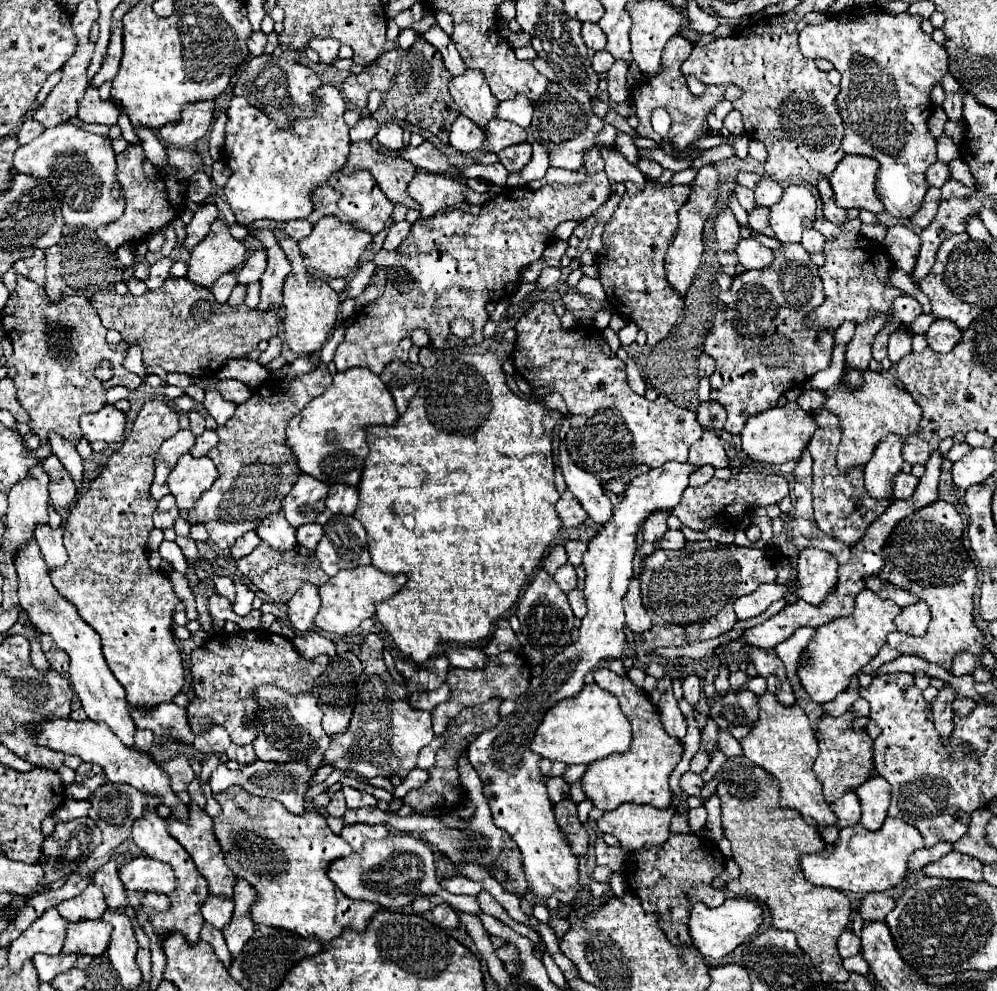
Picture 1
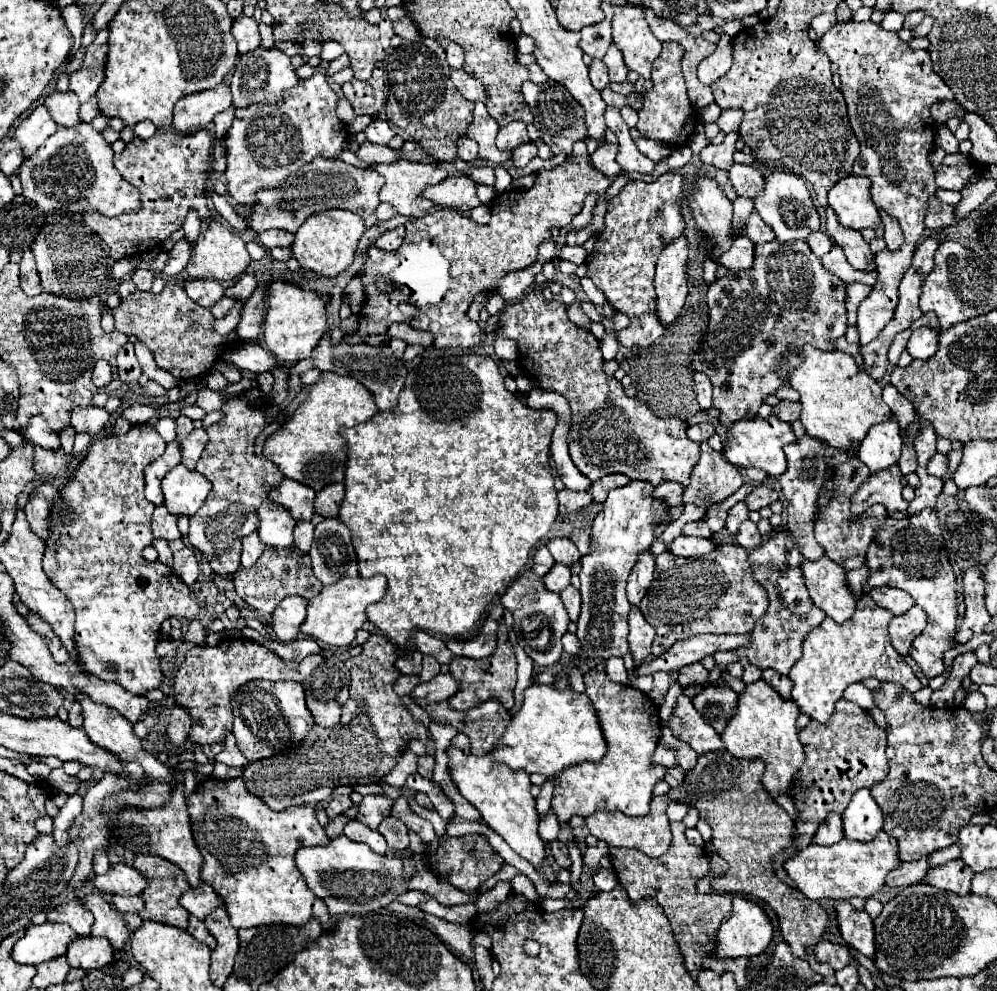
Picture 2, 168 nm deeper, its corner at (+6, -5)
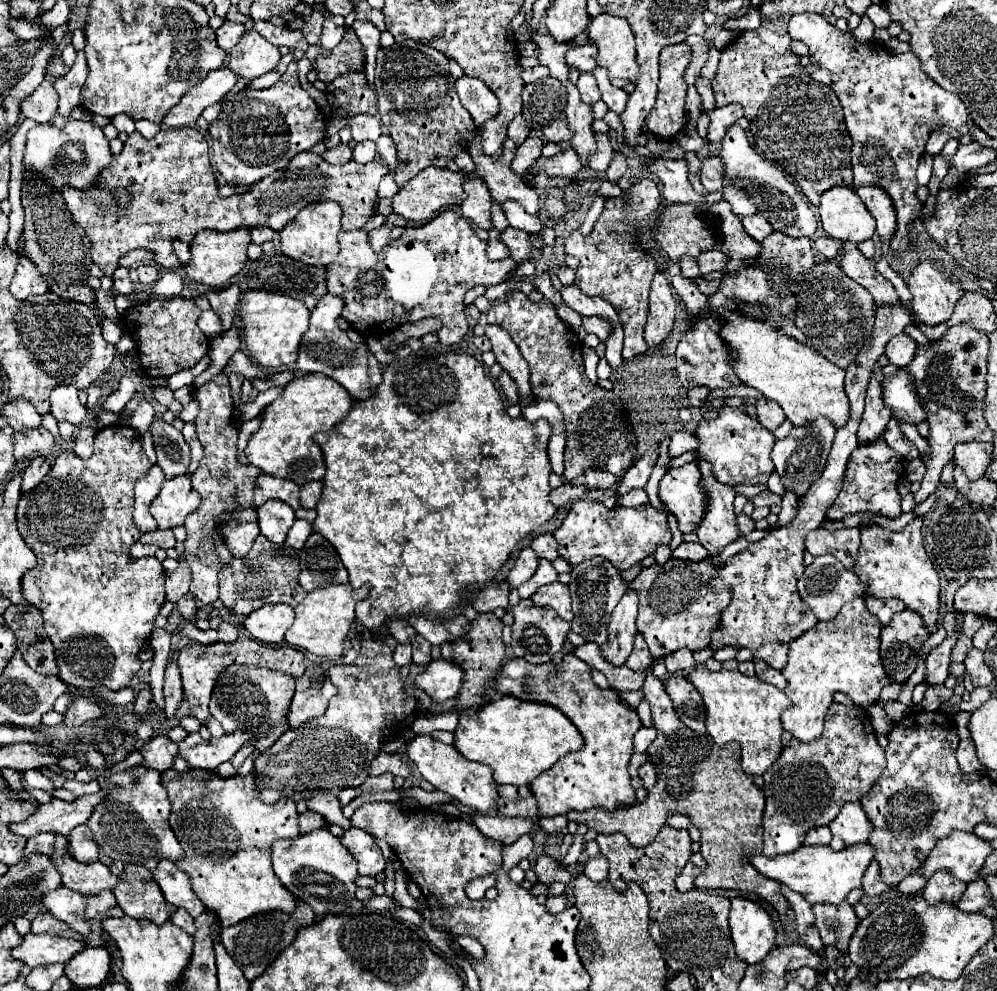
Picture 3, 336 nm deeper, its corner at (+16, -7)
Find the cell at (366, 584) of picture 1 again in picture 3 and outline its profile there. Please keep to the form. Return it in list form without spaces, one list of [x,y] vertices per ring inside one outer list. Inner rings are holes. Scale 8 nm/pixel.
[[[346,584],[346,586],[328,586],[308,592],[308,596],[300,602],[300,606],[294,608],[296,620],[292,628],[286,632],[286,642],[294,648],[308,650],[318,656],[340,658],[344,654],[346,634],[354,622],[354,608],[360,600],[368,596],[368,590],[370,590],[368,586],[356,590],[350,584]]]

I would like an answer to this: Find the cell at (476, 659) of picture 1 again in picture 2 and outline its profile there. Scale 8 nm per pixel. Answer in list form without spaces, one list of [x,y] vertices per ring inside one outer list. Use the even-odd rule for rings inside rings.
[[[418,630],[416,634],[416,644],[418,644],[418,650],[422,654],[430,654],[434,656],[440,664],[448,664],[452,662],[452,652],[444,646],[444,642],[434,636],[434,634],[422,634],[422,630]]]

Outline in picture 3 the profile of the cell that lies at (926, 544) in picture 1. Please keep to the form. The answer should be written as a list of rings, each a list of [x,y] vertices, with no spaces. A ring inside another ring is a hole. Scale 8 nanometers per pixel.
[[[914,518],[904,530],[892,532],[882,526],[864,526],[862,544],[854,564],[854,572],[860,582],[866,584],[866,596],[898,596],[906,608],[918,612],[924,620],[928,634],[938,630],[938,608],[940,608],[940,578],[934,570],[922,542],[922,518]]]

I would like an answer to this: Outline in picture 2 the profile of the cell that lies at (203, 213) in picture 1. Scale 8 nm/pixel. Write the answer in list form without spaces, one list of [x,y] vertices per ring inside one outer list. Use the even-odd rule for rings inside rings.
[[[180,240],[180,242],[170,250],[170,254],[168,254],[168,262],[166,262],[166,266],[164,266],[162,272],[168,274],[168,276],[176,276],[176,274],[180,274],[180,272],[186,268],[192,250],[194,250],[194,246],[192,246],[188,240]]]

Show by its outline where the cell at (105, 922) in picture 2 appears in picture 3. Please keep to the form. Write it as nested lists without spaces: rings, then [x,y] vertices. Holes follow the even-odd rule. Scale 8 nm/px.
[[[58,888],[56,892],[48,892],[44,896],[44,906],[54,914],[58,920],[70,924],[78,934],[84,938],[90,936],[90,920],[86,918],[86,902],[88,898],[76,890],[70,888]]]

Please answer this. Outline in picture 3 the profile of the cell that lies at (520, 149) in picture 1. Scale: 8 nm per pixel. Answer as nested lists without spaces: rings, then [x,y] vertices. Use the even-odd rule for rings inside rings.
[[[528,138],[524,144],[520,144],[516,148],[516,154],[514,154],[514,160],[512,160],[512,170],[516,174],[524,174],[532,162],[536,162],[536,158],[540,156],[540,150],[542,150],[542,140],[540,138]]]

